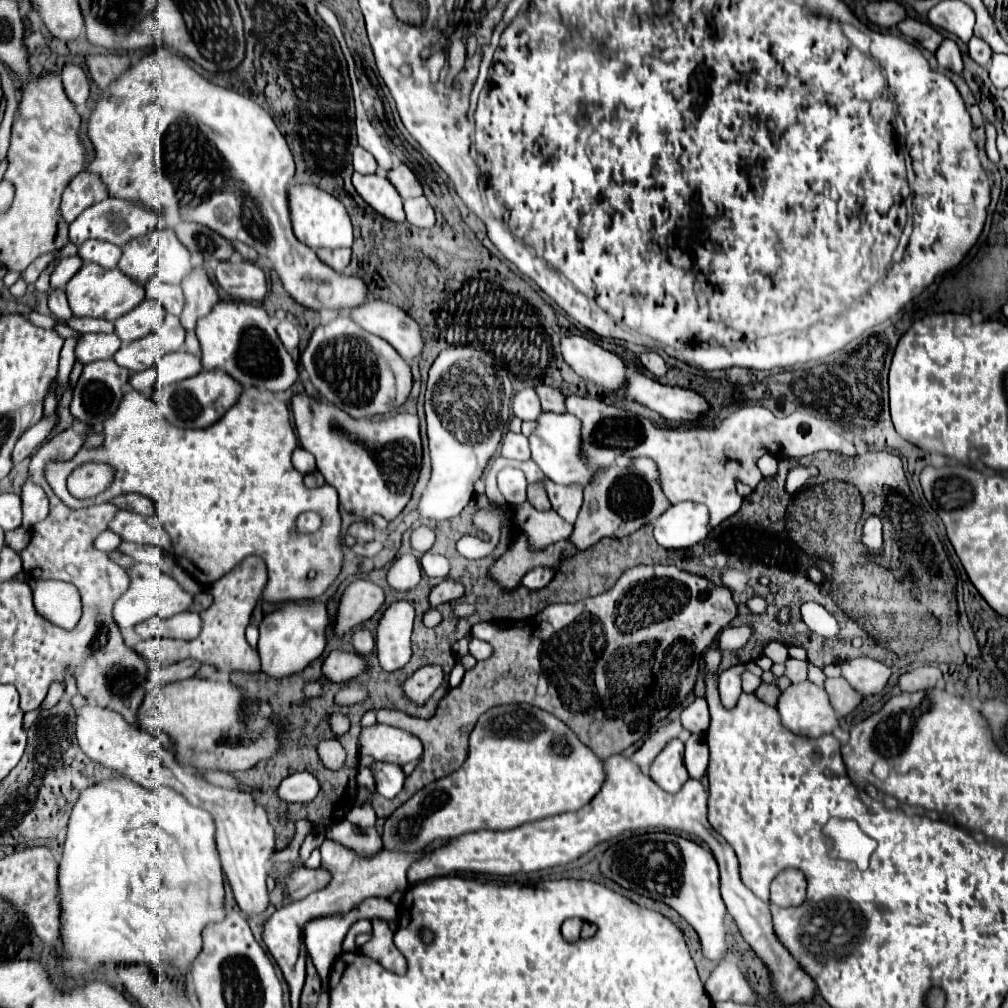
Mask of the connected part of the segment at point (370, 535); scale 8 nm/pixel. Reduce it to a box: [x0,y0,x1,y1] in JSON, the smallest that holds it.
[348,522,376,542]

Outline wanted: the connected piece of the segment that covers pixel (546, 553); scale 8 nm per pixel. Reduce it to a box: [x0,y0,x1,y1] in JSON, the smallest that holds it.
[490,534,578,590]

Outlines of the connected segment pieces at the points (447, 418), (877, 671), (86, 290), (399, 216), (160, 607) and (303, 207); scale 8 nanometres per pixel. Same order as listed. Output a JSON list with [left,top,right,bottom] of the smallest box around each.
[[416,348,512,520],[840,658,892,696],[66,264,146,320],[352,174,404,222],[114,562,194,630],[288,184,352,250]]

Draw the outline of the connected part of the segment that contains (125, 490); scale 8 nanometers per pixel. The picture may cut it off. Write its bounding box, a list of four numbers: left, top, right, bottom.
[44,388,342,602]

